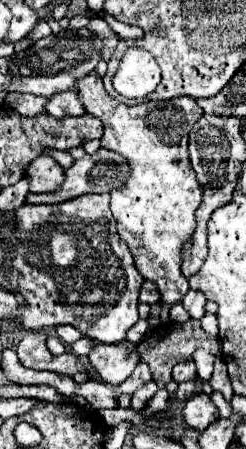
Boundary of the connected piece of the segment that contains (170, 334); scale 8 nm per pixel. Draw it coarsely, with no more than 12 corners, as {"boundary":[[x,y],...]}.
{"boundary":[[200,322],[160,326],[138,344],[140,360],[150,366],[160,388],[172,368],[190,360],[194,350],[210,354],[220,340]]}

